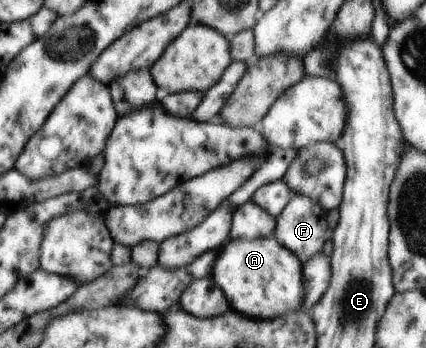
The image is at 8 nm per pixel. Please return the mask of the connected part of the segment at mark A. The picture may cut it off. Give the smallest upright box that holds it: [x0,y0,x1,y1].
[210,237,303,320]

